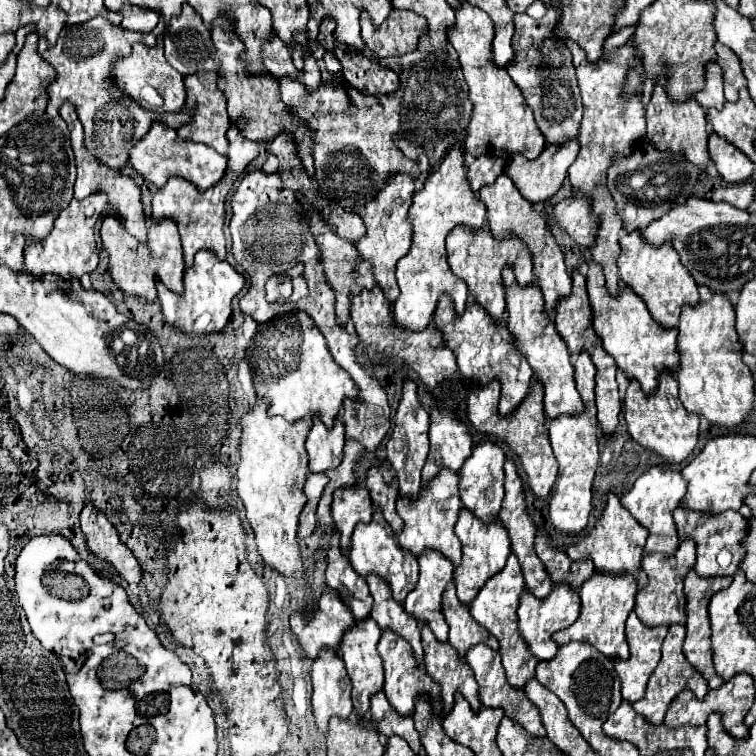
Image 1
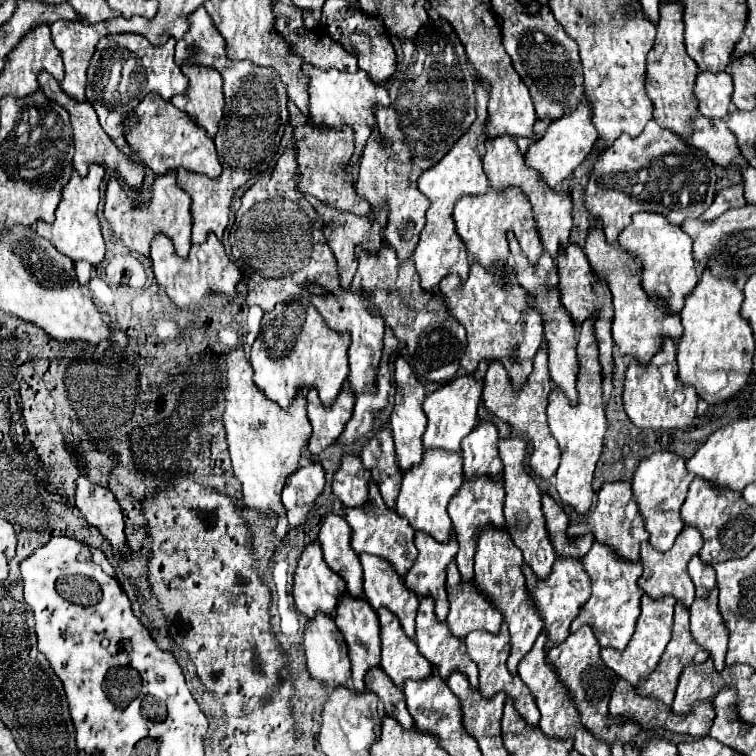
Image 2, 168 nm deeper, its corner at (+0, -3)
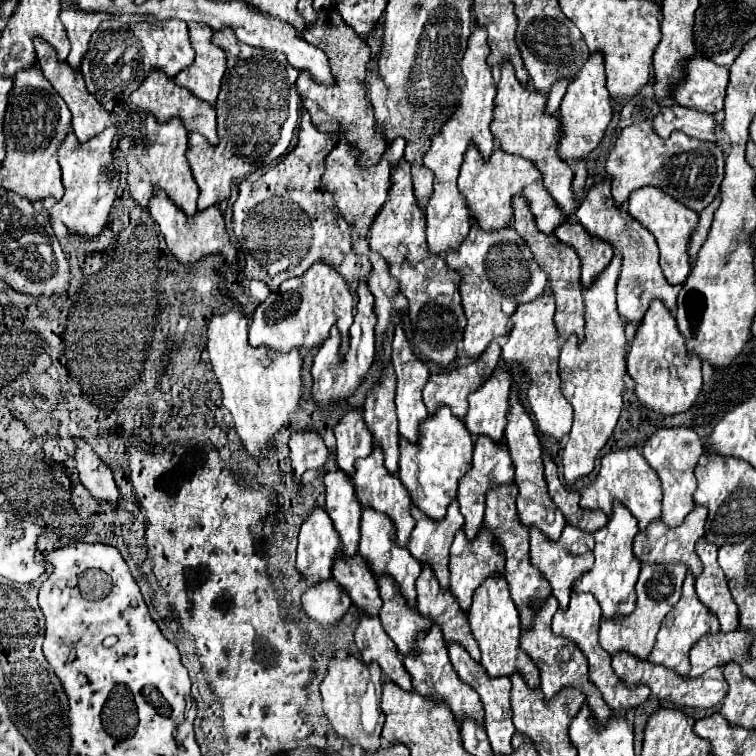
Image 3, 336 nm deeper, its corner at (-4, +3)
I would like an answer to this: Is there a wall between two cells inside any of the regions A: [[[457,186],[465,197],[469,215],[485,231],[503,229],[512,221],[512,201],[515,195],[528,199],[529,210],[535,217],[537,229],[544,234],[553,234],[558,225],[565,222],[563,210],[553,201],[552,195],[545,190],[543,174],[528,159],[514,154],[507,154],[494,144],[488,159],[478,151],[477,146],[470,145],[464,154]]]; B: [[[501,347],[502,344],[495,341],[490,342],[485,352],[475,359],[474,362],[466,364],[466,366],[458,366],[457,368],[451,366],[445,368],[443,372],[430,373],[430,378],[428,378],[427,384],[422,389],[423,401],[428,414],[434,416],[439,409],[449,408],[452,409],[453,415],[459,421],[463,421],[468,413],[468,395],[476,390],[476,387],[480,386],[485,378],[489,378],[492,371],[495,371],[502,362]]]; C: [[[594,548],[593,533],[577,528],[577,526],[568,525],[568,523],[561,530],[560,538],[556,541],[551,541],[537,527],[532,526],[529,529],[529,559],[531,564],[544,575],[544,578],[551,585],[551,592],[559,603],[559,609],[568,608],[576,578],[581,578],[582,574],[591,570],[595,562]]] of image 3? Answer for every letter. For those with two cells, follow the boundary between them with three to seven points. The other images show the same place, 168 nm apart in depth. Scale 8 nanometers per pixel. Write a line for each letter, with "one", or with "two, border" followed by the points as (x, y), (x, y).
A: one
B: one
C: one

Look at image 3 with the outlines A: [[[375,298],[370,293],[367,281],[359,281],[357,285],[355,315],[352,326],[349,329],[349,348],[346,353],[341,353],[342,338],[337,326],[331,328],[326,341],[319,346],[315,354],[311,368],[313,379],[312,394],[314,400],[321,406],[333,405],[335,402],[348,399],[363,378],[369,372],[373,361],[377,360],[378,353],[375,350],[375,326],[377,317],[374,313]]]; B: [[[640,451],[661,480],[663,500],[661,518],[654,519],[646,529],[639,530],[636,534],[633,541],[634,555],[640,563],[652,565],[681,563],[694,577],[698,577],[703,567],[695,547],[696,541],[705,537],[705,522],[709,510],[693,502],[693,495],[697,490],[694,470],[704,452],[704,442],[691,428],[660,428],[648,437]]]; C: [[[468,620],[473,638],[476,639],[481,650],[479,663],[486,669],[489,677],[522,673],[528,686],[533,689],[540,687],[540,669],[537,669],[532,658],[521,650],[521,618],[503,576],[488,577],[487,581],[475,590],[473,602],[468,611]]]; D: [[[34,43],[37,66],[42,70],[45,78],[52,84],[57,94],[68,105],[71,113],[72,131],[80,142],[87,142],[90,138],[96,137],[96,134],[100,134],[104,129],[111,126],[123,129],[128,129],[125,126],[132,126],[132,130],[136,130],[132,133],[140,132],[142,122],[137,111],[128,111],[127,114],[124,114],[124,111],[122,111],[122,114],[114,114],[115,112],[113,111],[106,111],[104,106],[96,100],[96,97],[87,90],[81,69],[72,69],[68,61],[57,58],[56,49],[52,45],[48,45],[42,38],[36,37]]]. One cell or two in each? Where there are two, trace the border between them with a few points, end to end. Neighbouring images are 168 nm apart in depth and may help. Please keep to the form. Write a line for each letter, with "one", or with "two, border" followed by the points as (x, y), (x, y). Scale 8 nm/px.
A: one
B: two, border (696, 504), (682, 521), (673, 527), (665, 524), (661, 518)
C: one
D: one

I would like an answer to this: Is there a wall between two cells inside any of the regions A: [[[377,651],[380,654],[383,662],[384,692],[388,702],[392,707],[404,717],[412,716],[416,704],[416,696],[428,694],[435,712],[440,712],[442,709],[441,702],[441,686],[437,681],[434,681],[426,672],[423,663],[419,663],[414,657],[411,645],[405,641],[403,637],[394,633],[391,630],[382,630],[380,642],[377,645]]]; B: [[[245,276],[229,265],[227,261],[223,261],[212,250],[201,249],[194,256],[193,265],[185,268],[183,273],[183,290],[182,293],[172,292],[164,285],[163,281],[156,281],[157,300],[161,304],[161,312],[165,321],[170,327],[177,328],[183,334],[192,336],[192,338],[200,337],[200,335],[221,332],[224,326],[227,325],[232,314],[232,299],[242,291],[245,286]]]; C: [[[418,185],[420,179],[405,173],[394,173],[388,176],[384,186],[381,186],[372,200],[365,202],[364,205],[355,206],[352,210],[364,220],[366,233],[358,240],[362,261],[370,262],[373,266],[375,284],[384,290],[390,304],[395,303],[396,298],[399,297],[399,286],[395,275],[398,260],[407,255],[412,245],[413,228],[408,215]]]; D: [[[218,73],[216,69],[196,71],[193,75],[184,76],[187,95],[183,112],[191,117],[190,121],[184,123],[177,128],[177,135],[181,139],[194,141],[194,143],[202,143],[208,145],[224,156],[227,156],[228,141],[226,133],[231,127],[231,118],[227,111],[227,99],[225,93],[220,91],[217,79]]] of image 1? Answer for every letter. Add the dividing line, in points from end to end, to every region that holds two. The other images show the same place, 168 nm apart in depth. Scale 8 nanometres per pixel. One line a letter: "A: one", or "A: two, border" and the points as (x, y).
A: one
B: one
C: one
D: one

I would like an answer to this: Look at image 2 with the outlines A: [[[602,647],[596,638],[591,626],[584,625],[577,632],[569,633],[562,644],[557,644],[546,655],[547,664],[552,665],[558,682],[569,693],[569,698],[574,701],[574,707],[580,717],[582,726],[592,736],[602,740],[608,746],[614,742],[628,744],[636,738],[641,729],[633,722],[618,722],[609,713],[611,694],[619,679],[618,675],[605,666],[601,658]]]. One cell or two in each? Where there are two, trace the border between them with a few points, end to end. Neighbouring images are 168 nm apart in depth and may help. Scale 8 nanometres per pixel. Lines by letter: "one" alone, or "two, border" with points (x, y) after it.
A: one

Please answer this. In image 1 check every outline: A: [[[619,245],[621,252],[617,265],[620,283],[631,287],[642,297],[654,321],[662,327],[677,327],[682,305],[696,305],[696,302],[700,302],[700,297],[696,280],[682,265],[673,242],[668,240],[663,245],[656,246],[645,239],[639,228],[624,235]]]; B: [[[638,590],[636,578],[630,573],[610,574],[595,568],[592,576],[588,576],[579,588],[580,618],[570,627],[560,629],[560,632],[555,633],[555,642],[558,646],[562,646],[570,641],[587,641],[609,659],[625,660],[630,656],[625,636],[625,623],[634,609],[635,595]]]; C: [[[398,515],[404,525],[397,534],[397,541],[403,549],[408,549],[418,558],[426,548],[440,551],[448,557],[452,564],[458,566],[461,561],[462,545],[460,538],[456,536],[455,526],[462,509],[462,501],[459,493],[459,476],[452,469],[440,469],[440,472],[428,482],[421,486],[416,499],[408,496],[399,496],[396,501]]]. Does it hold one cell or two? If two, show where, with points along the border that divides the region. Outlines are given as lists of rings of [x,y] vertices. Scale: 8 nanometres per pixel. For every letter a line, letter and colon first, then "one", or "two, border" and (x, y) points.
A: one
B: one
C: one

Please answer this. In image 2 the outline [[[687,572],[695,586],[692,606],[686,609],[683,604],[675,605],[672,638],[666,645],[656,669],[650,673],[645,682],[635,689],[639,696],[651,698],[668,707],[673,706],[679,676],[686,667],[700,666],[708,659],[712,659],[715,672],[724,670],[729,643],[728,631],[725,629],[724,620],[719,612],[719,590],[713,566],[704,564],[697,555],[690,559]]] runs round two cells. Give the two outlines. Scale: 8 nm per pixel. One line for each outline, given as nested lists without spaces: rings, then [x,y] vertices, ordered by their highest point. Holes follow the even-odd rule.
[[[699,555],[692,557],[687,567],[687,572],[695,586],[695,598],[689,608],[690,632],[697,646],[708,652],[712,659],[715,672],[721,672],[725,667],[725,656],[729,643],[728,631],[725,629],[724,620],[719,612],[719,590],[716,583],[716,572],[713,566],[704,564]]]
[[[677,603],[674,609],[674,621],[672,629],[672,638],[666,645],[666,649],[656,665],[656,669],[650,673],[648,679],[641,683],[635,690],[639,696],[651,698],[664,704],[664,706],[673,706],[676,689],[679,682],[679,676],[686,667],[700,666],[709,659],[708,652],[703,651],[696,645],[690,632],[689,609],[684,608],[683,604]]]

